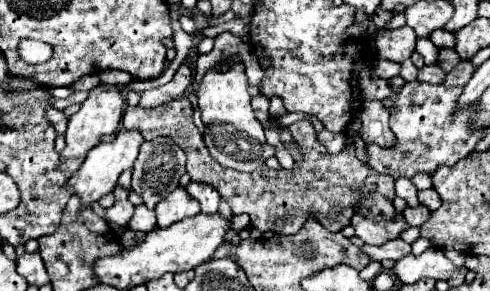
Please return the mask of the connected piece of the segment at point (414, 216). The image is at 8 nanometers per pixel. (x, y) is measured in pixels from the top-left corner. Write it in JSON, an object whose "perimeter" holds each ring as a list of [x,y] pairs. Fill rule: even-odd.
{"perimeter":[[[422,204],[416,206],[416,208],[406,206],[406,210],[404,210],[402,214],[404,214],[404,218],[406,218],[406,222],[408,222],[410,226],[420,226],[420,224],[424,224],[424,220],[430,216],[430,210],[424,208]]]}

